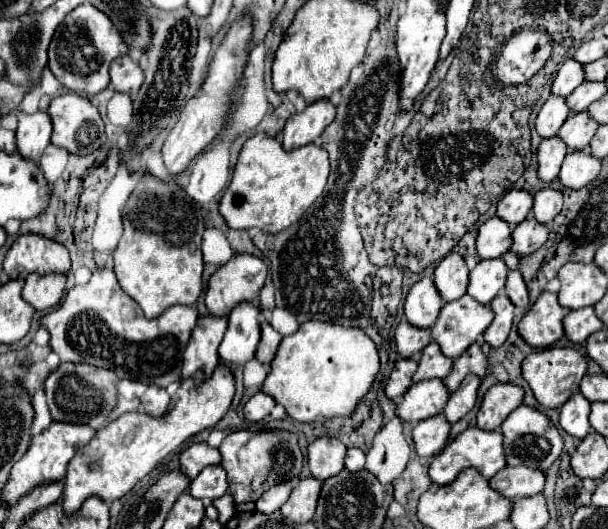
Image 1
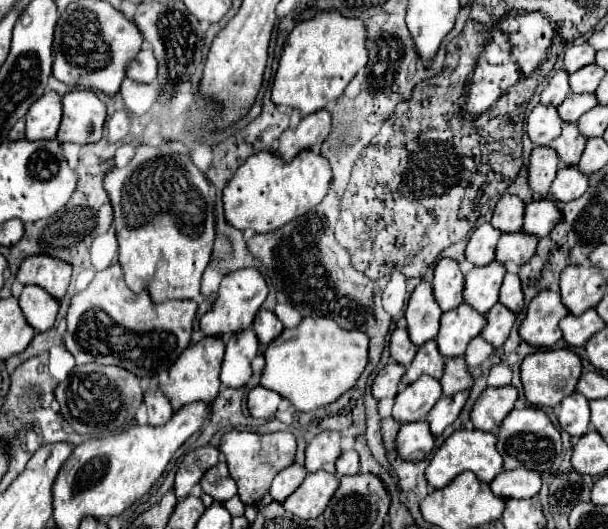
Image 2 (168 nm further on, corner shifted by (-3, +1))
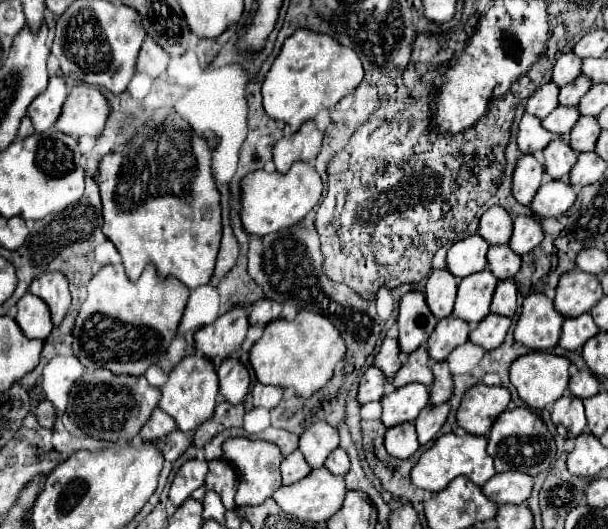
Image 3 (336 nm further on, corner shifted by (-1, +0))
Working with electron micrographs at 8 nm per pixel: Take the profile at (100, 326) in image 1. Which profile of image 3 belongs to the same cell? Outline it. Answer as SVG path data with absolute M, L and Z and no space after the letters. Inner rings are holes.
M121 263L105 265L87 283L87 299L81 303L73 329L73 353L87 369L105 367L113 373L143 375L171 345L187 299L189 289L173 277L161 283L153 265L145 267L135 283L127 279Z

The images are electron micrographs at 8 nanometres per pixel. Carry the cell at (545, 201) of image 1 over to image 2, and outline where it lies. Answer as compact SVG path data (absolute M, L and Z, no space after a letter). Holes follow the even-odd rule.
M533 200L525 206L523 232L535 238L547 236L559 220L559 210L551 200Z

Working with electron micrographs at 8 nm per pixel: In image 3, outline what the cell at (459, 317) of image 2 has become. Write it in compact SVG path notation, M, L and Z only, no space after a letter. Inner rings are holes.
M449 315L445 319L439 319L433 335L429 337L429 355L435 361L445 361L447 355L463 345L469 339L469 323Z

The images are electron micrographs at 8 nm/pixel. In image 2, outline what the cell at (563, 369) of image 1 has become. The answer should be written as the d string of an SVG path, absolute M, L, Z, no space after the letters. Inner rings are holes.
M539 350L535 354L529 354L521 362L521 384L525 398L537 406L551 406L555 408L565 396L569 396L581 376L581 358L571 350Z

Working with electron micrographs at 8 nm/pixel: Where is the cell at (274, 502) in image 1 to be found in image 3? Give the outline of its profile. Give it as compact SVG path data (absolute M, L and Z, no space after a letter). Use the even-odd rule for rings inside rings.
M295 451L291 455L287 455L281 463L281 475L283 475L283 485L293 485L297 481L301 481L303 477L307 477L311 473L309 463L305 461L301 451Z

